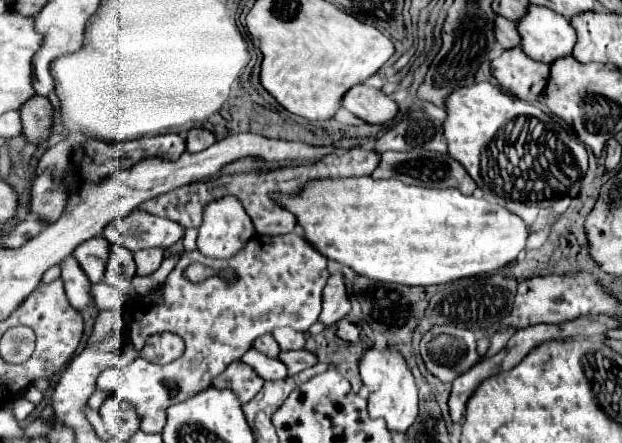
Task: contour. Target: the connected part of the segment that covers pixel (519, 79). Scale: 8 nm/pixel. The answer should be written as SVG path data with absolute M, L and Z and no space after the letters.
M522 49L504 51L492 59L492 75L506 93L522 101L542 101L550 79L550 65L530 59Z

